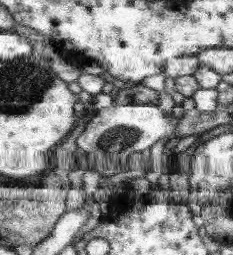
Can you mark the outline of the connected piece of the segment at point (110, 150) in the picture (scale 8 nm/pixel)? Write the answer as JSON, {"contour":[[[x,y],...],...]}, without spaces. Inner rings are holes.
{"contour":[[[111,104],[105,108],[99,108],[76,138],[76,146],[88,155],[89,169],[97,171],[100,176],[110,176],[114,173],[127,170],[127,162],[130,153],[139,153],[143,149],[149,149],[157,140],[167,141],[175,137],[178,130],[178,119],[173,114],[168,118],[157,105]]]}

